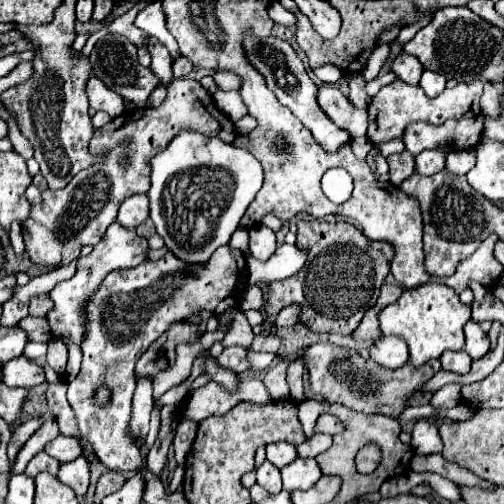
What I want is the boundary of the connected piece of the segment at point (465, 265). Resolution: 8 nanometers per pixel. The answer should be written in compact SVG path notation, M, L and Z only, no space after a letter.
M489 235L471 257L463 259L457 265L453 275L441 277L437 281L451 287L455 293L461 293L469 285L469 281L479 281L481 285L491 285L491 283L499 281L499 277L503 273L503 265L499 265L493 257L495 241L497 241L497 235Z

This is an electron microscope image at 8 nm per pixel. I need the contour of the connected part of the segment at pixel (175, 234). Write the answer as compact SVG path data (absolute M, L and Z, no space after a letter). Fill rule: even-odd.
M179 131L165 151L151 159L151 187L147 191L151 219L165 247L177 259L203 265L217 247L229 243L261 183L263 169L247 149L233 147L219 137Z

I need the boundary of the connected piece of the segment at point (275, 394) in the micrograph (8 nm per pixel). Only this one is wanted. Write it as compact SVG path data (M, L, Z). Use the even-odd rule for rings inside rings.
M281 361L275 367L271 367L269 373L265 375L263 383L265 383L271 399L285 399L289 395L287 381L285 381L285 371L287 371L287 361Z

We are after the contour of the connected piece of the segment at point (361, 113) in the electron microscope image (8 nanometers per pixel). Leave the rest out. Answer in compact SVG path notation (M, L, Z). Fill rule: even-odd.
M321 87L317 93L317 101L325 115L335 125L349 131L353 139L367 133L367 109L355 109L353 105L349 105L349 99L339 89Z

